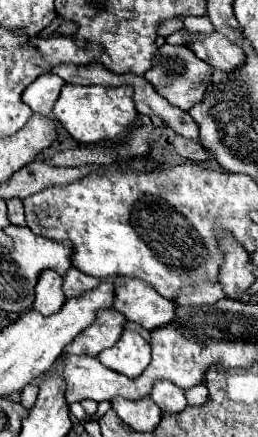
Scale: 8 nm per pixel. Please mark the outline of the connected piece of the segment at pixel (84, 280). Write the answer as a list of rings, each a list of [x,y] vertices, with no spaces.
[[[70,268],[68,274],[64,276],[64,286],[62,286],[62,290],[64,290],[66,298],[74,298],[74,296],[80,298],[86,290],[94,290],[98,284],[100,284],[98,278],[90,278],[90,276],[82,274],[80,270]]]

